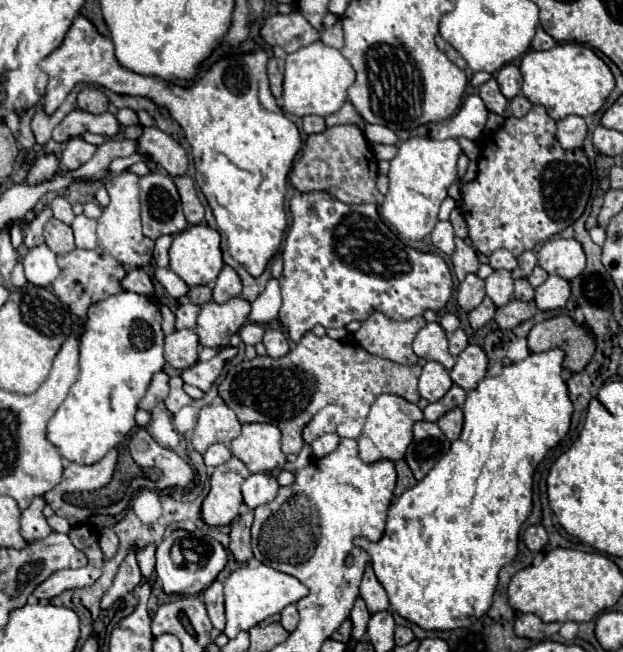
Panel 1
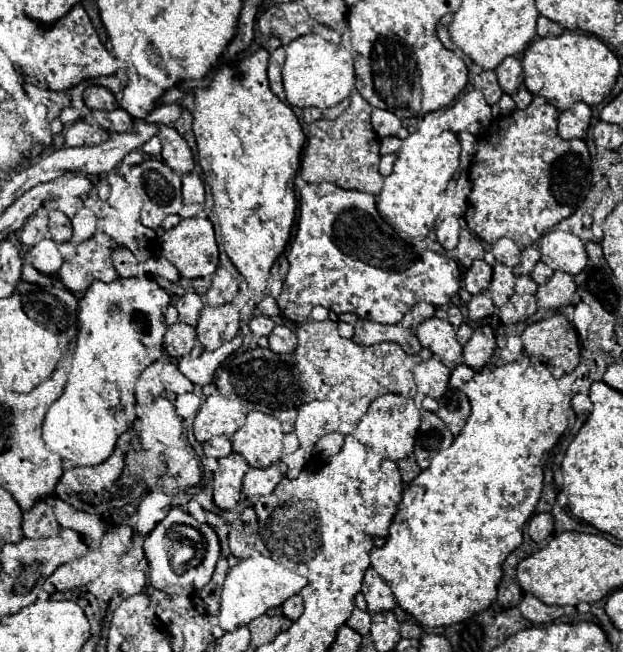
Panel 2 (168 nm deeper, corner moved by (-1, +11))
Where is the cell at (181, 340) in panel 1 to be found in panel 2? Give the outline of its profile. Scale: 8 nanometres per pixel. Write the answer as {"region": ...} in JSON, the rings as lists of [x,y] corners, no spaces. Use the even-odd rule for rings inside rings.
{"region":[[[177,321],[173,325],[167,325],[165,333],[165,347],[169,355],[173,357],[185,357],[193,351],[193,345],[197,341],[197,331],[193,325]]]}

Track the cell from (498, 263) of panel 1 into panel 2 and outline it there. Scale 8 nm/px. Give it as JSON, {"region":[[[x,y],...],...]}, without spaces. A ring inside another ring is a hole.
{"region":[[[507,237],[497,239],[497,241],[493,243],[493,249],[491,249],[491,251],[493,251],[497,263],[505,263],[505,265],[509,265],[509,267],[517,265],[519,255],[521,255],[519,245],[517,245],[513,239],[507,239]]]}

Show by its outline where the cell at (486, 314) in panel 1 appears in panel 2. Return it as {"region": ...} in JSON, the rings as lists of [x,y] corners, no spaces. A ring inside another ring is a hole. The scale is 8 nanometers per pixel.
{"region":[[[481,291],[481,293],[471,297],[471,301],[467,303],[467,309],[469,309],[469,317],[473,321],[477,321],[477,319],[487,317],[487,315],[491,315],[495,311],[495,301],[493,301],[489,291]]]}

